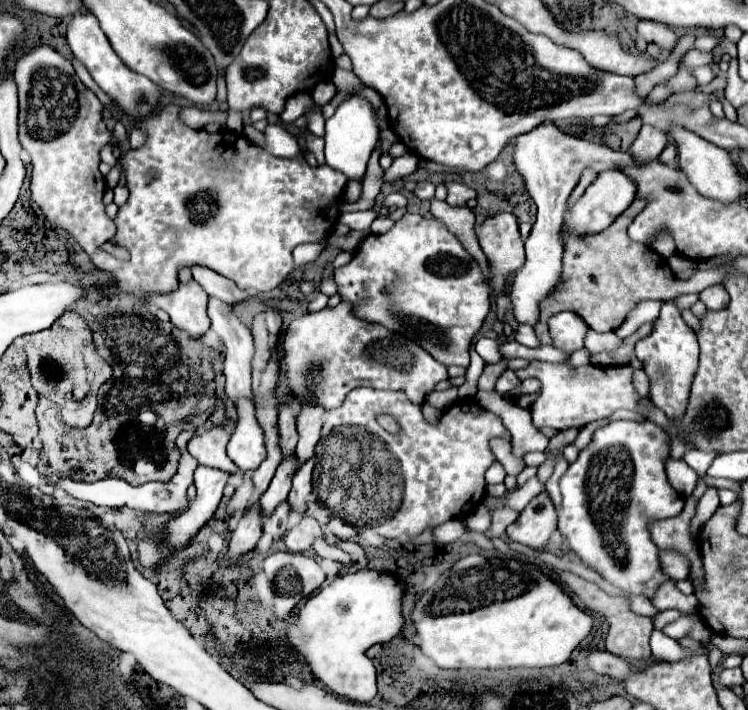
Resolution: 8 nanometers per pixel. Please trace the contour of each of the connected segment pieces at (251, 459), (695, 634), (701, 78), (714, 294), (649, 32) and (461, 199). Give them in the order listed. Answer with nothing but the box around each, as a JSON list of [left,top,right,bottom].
[[227,399,267,471],[663,615,711,643],[689,65,713,85],[699,285,729,311],[637,21,677,49],[445,183,475,207]]

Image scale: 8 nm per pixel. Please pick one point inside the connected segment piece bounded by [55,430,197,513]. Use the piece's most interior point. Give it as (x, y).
(158, 497)

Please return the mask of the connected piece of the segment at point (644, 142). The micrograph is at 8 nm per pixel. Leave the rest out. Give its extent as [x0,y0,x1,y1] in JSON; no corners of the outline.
[629,125,667,161]

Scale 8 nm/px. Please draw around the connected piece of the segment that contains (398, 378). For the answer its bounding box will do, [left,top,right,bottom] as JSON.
[279,303,447,409]

